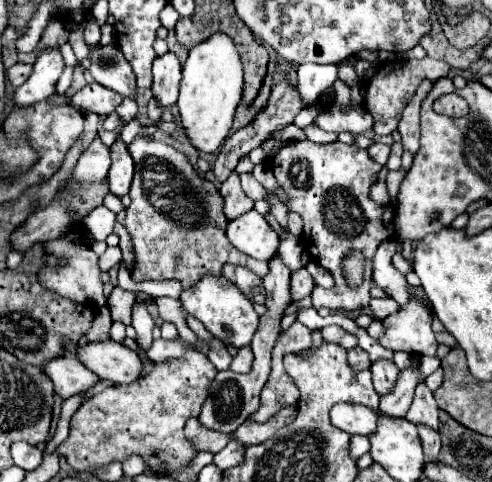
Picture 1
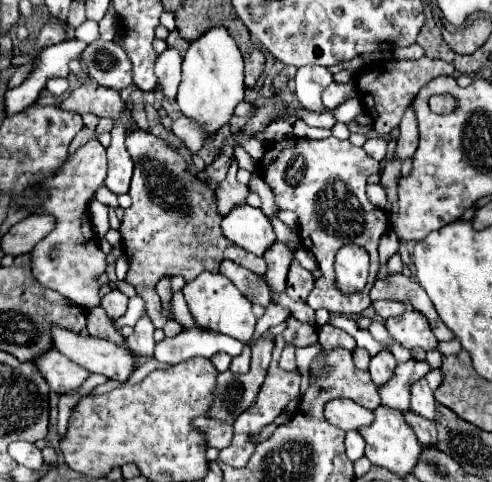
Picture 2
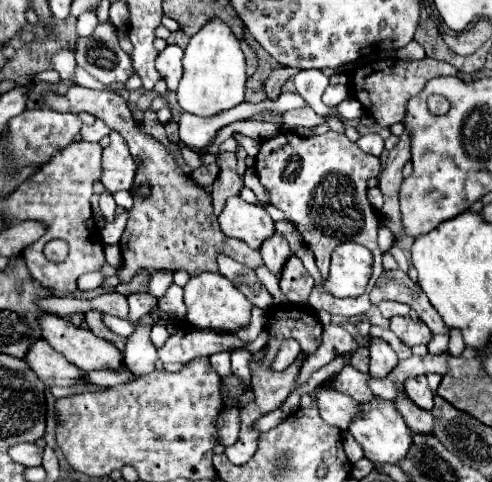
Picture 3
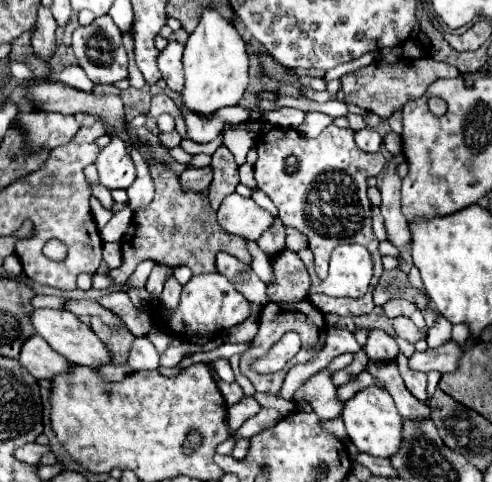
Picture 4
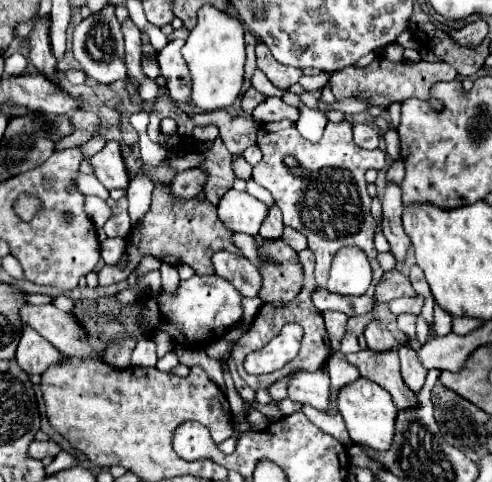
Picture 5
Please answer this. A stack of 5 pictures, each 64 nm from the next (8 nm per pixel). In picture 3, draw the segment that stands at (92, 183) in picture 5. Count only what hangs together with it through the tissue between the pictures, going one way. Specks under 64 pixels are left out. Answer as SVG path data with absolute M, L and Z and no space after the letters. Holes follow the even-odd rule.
M102 192L100 194L100 210L102 210L102 214L106 216L106 220L108 222L112 222L114 220L114 210L116 210L116 202L114 202L114 198L112 198L112 194L108 194L108 192Z

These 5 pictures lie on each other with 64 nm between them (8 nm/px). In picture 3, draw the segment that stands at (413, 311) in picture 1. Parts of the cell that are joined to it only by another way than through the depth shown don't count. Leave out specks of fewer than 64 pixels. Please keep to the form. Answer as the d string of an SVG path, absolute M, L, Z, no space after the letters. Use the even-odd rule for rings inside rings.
M394 316L390 319L390 329L408 346L428 344L432 338L430 328L424 322L414 322L410 316Z

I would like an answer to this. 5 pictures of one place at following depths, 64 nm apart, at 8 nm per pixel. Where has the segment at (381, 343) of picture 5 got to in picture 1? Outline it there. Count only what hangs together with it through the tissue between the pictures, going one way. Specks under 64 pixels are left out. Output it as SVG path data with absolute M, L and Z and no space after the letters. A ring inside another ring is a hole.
M376 360L372 362L370 366L370 372L372 372L372 382L374 382L374 388L376 392L382 396L384 392L388 392L388 388L392 388L392 384L396 382L396 376L398 376L398 368L392 360Z

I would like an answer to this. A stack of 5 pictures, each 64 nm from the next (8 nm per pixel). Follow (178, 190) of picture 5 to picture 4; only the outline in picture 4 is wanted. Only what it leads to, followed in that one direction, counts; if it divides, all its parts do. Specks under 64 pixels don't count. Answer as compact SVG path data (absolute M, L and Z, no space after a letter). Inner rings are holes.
M188 168L180 174L180 188L186 192L204 192L212 180L212 170L206 168Z

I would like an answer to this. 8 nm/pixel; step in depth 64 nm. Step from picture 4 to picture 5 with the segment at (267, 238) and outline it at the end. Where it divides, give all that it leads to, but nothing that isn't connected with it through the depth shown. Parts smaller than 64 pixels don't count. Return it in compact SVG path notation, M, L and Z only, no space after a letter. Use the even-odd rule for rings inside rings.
M272 204L268 208L268 214L266 214L262 226L260 226L260 236L262 238L280 238L282 236L282 228L284 228L282 212L280 212L280 208L276 204Z

